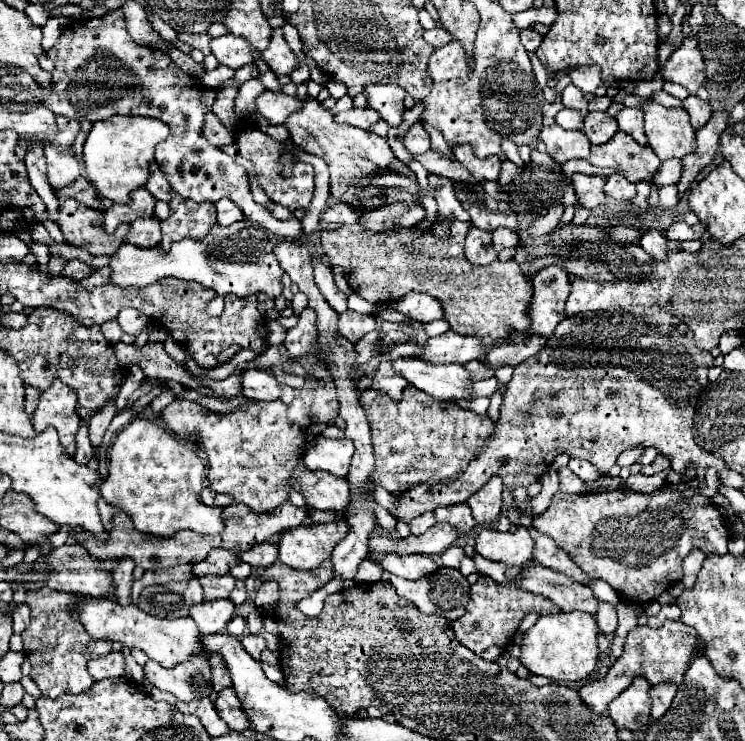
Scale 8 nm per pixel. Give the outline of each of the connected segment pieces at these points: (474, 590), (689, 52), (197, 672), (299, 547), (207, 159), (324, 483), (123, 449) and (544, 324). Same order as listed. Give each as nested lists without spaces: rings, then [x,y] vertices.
[[[479,577],[475,585],[471,585],[471,599],[465,609],[465,615],[451,623],[455,639],[471,649],[477,657],[483,657],[485,661],[495,661],[499,655],[507,651],[507,643],[511,641],[513,633],[519,627],[519,621],[527,613],[539,613],[549,615],[561,611],[553,601],[547,597],[537,597],[535,593],[525,593],[523,589],[517,589],[515,585],[497,585],[495,581],[489,581],[489,577]]]
[[[685,39],[683,45],[667,59],[661,69],[663,77],[671,83],[683,85],[689,95],[695,95],[697,89],[705,83],[705,63],[701,49],[695,39]]]
[[[191,657],[187,663],[179,663],[171,669],[165,669],[149,659],[143,671],[153,687],[173,693],[179,701],[209,697],[213,689],[209,661],[203,661],[201,657]]]
[[[345,519],[309,527],[299,525],[289,533],[281,533],[279,559],[293,569],[317,569],[331,557],[335,545],[345,539],[345,533],[349,533]]]
[[[121,9],[97,19],[85,19],[63,31],[57,43],[47,51],[55,61],[53,85],[43,89],[45,107],[55,115],[65,115],[73,121],[105,121],[113,115],[149,115],[169,125],[169,137],[155,149],[155,161],[167,177],[173,191],[193,201],[219,201],[223,197],[235,201],[245,217],[263,229],[269,229],[279,239],[297,241],[303,237],[299,219],[275,219],[267,209],[257,205],[251,195],[249,175],[235,159],[209,145],[201,133],[203,117],[211,111],[215,91],[205,89],[193,75],[183,73],[165,53],[135,43],[125,27]]]
[[[303,469],[299,471],[297,475],[297,485],[307,501],[307,505],[315,507],[315,509],[325,509],[325,511],[345,511],[349,507],[349,501],[351,501],[351,493],[349,493],[349,485],[347,485],[347,479],[339,479],[339,477],[333,477],[329,473],[323,473],[323,471],[309,471],[309,469]]]
[[[133,419],[115,439],[109,453],[109,469],[107,479],[101,485],[101,497],[131,517],[137,531],[155,535],[155,537],[173,537],[173,533],[189,529],[201,535],[213,535],[225,529],[219,507],[207,507],[201,501],[201,489],[203,489],[203,461],[197,457],[195,449],[187,443],[179,441],[177,437],[169,435],[163,427],[149,419]]]
[[[547,267],[533,277],[531,285],[531,331],[543,337],[551,337],[553,329],[565,319],[565,301],[571,293],[571,279],[561,267]]]

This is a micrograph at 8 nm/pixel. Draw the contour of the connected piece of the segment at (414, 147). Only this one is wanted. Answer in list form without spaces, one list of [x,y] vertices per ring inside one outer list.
[[[417,121],[413,123],[405,137],[403,137],[403,145],[409,153],[427,153],[431,149],[431,139],[429,139],[429,133],[423,129],[423,125]]]

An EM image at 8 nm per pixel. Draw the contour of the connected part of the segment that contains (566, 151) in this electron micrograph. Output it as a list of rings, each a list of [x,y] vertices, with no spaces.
[[[557,123],[551,127],[543,127],[539,139],[545,143],[547,153],[557,163],[567,163],[571,159],[587,159],[589,157],[589,139],[581,131],[567,131]]]

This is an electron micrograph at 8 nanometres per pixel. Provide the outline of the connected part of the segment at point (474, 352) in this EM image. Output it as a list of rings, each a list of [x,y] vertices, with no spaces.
[[[451,329],[439,337],[427,339],[423,345],[423,351],[417,355],[423,361],[429,363],[459,363],[465,365],[471,359],[477,359],[483,355],[485,349],[481,347],[481,341],[477,337],[463,337],[453,333]]]

